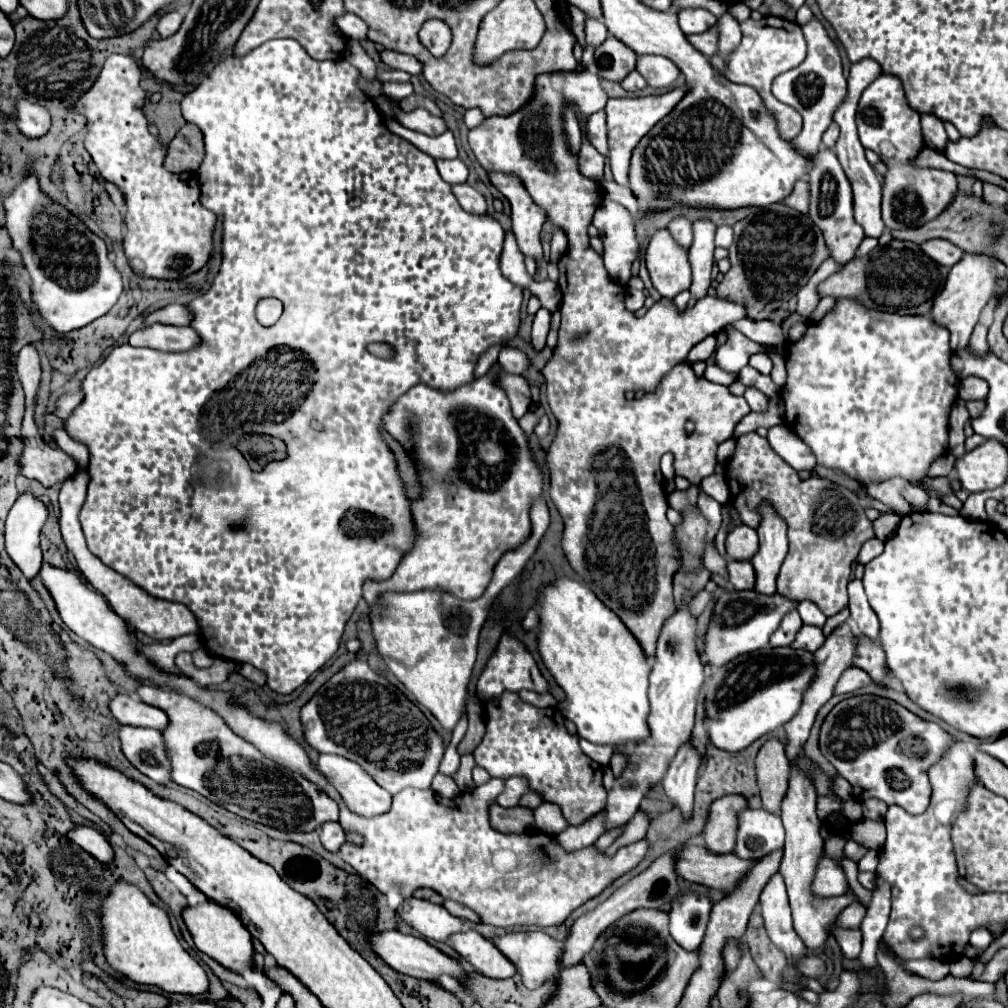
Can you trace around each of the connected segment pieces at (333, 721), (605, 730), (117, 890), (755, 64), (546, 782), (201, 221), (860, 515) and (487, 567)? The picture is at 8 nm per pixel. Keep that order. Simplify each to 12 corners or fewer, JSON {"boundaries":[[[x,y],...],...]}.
{"boundaries":[[[366,662],[300,712],[304,740],[390,794],[428,788],[444,744]],[[582,582],[540,596],[538,650],[578,736],[648,728],[652,660]],[[118,882],[104,952],[136,984],[202,994],[204,968],[166,910]],[[740,24],[724,76],[752,86],[794,140],[802,116],[772,96],[772,80],[806,56],[799,24]],[[492,700],[476,764],[526,776],[574,826],[604,808],[602,766],[560,710]],[[106,58],[76,110],[126,196],[134,272],[180,278],[212,252],[196,178],[162,168],[140,68]],[[756,432],[726,480],[744,524],[770,500],[788,522],[778,592],[848,604],[874,538],[858,496],[798,472]],[[496,362],[384,416],[416,458],[386,592],[476,600],[532,534],[544,474]]]}

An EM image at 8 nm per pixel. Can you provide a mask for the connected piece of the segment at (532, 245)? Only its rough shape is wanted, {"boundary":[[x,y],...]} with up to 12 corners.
{"boundary":[[490,174],[512,206],[512,232],[520,252],[542,258],[544,212],[518,178]]}

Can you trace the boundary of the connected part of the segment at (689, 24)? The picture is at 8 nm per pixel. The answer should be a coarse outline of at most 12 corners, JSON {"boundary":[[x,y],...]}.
{"boundary":[[682,8],[684,34],[702,34],[716,22],[706,8]]}

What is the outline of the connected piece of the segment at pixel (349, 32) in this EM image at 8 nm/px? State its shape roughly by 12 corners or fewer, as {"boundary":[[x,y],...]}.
{"boundary":[[346,12],[336,24],[348,40],[368,40],[368,26]]}

